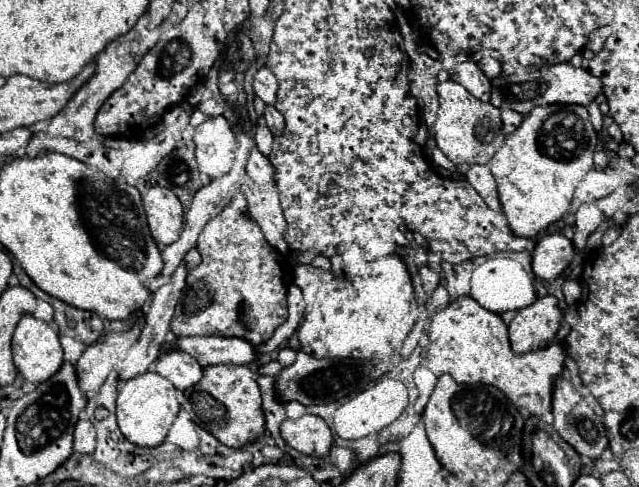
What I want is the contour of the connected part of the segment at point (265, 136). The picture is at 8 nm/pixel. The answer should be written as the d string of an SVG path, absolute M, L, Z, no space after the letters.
M258 119L258 123L256 123L256 135L254 135L254 139L256 139L258 151L262 155L268 155L270 149L272 149L272 133L270 133L270 129L266 127L266 123L262 119Z

